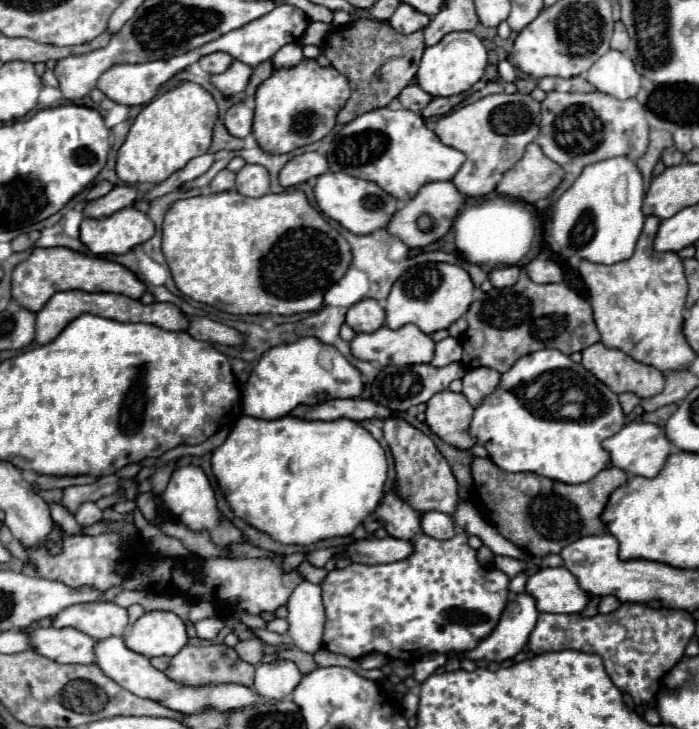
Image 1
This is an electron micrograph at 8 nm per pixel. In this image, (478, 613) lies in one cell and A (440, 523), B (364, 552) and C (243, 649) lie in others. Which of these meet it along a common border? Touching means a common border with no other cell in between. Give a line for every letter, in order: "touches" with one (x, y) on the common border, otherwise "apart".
A: touches (436, 537)
B: touches (389, 562)
C: apart

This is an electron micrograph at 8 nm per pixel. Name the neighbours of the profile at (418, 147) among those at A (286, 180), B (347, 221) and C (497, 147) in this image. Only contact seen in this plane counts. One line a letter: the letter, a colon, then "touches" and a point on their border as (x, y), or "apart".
A: touches (327, 161)
B: touches (368, 181)
C: touches (451, 147)

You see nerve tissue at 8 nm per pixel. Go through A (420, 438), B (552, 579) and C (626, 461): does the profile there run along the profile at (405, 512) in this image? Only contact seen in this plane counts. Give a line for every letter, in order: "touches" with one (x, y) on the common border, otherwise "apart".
A: touches (405, 501)
B: apart
C: apart

